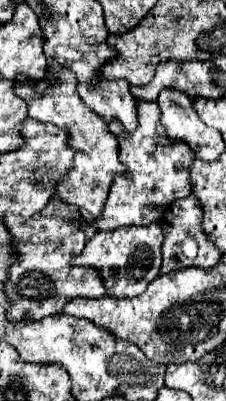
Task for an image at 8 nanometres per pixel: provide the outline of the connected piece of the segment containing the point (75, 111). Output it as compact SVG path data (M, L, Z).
M54 61L54 65L48 67L50 73L58 73L58 85L44 91L44 95L38 95L32 85L20 85L16 83L16 95L28 101L28 115L32 119L54 123L58 127L68 127L70 131L70 147L74 151L74 169L64 177L64 181L56 187L56 195L70 205L84 207L94 217L102 215L104 203L108 199L108 191L118 175L126 175L124 163L120 163L118 157L118 139L108 131L108 125L104 119L100 119L90 107L84 105L76 91L76 77L68 69L60 69L60 65Z

